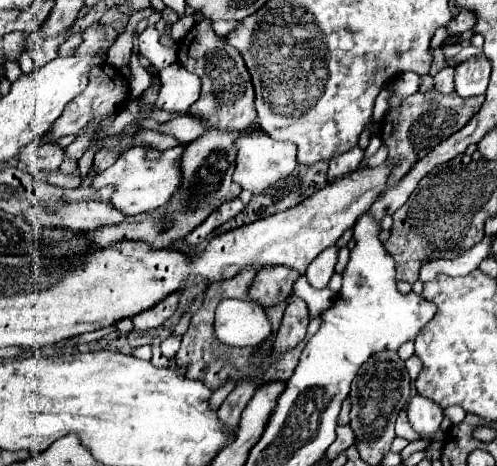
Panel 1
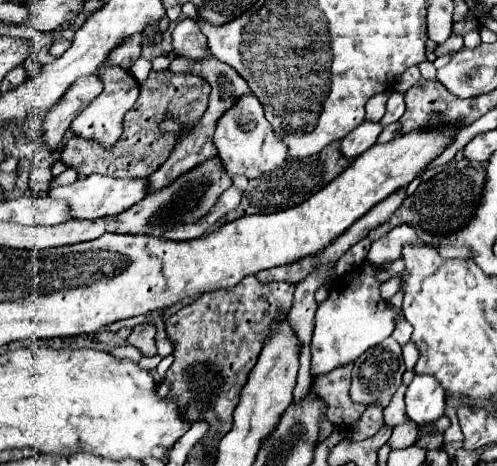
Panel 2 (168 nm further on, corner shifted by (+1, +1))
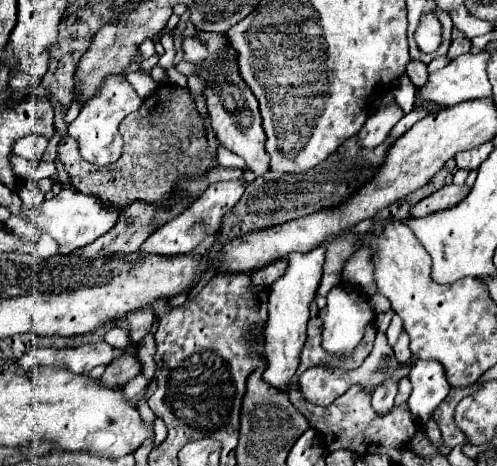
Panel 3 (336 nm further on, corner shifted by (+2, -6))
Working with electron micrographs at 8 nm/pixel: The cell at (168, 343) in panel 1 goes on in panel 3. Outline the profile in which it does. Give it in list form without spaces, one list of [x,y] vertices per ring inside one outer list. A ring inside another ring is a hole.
[[[138,374],[136,378],[132,378],[132,380],[124,386],[124,392],[126,392],[126,396],[128,396],[130,400],[136,400],[136,398],[146,390],[146,384],[148,384],[146,376],[144,376],[144,374]]]

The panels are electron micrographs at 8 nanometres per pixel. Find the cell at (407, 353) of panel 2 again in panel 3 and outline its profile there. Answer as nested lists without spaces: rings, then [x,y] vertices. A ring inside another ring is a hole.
[[[406,332],[400,334],[400,338],[398,338],[396,346],[394,346],[394,354],[396,354],[398,362],[408,362],[408,360],[410,360],[412,352],[410,352],[410,348],[408,348],[408,336],[406,336]]]

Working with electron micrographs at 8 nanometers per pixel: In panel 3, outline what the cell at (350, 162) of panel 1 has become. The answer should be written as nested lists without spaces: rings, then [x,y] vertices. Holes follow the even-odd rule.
[[[390,104],[382,110],[378,110],[376,114],[372,114],[366,124],[362,126],[362,130],[358,132],[358,144],[362,148],[376,148],[378,144],[382,144],[388,136],[388,132],[392,130],[392,126],[404,116],[404,112],[396,106]]]

